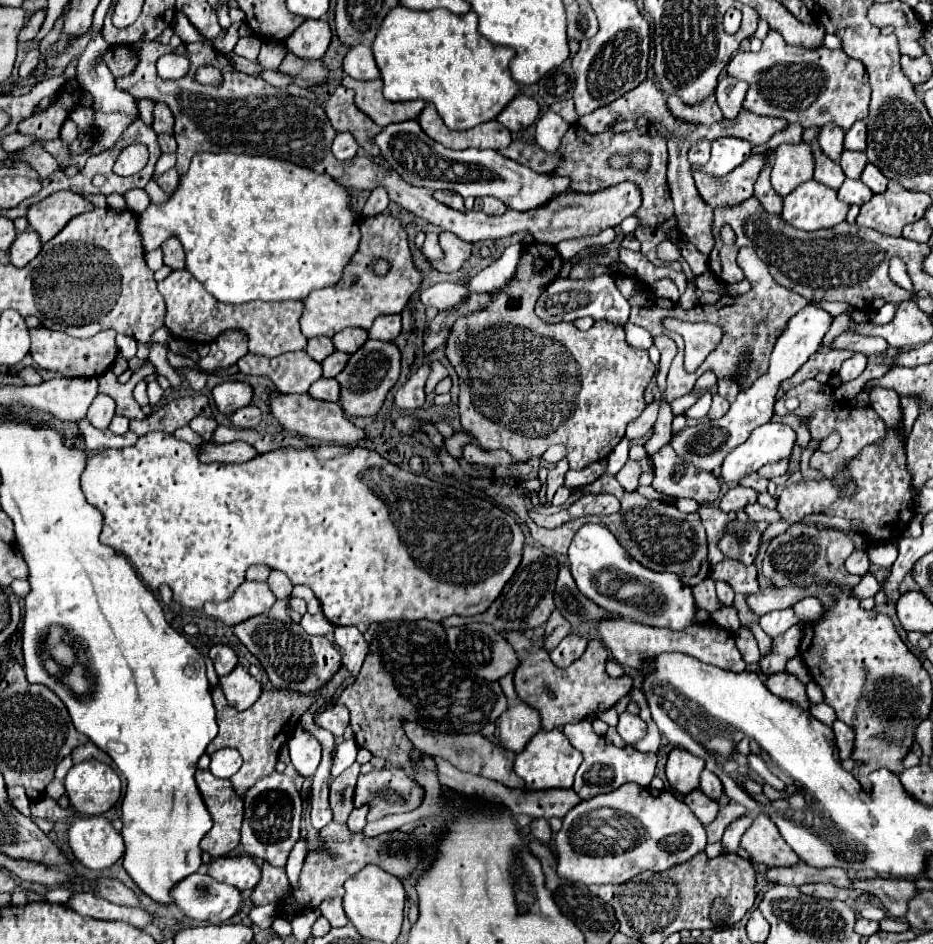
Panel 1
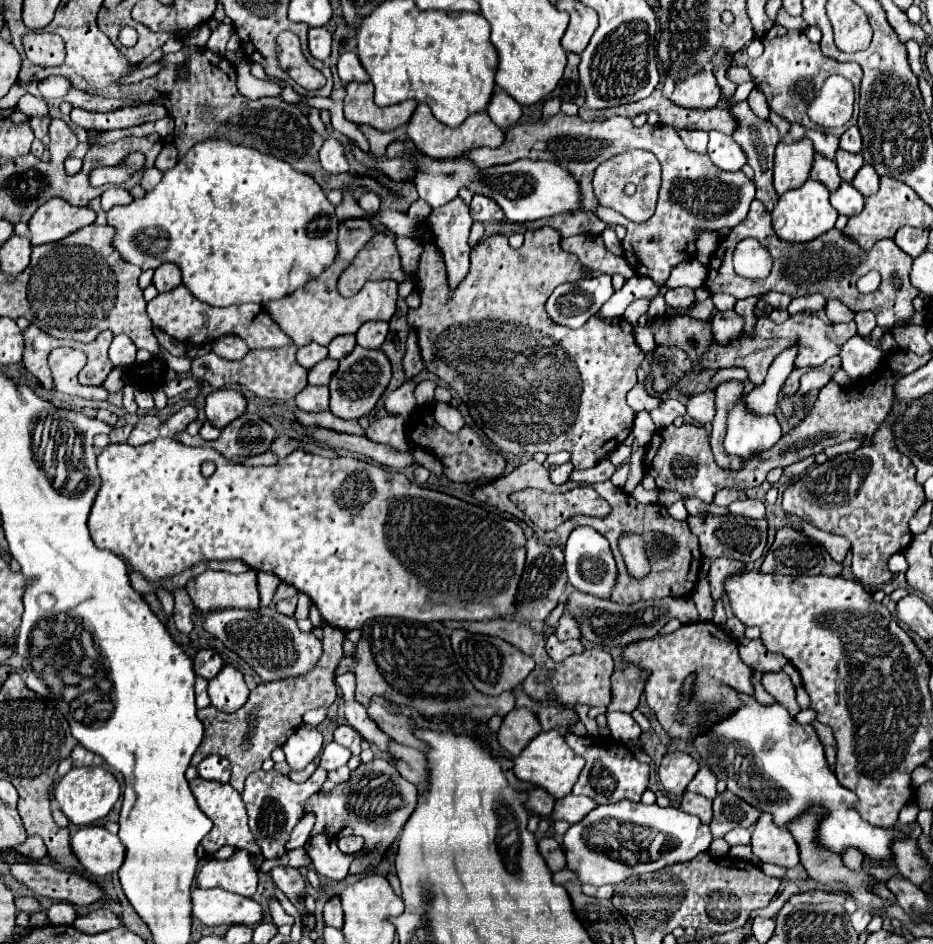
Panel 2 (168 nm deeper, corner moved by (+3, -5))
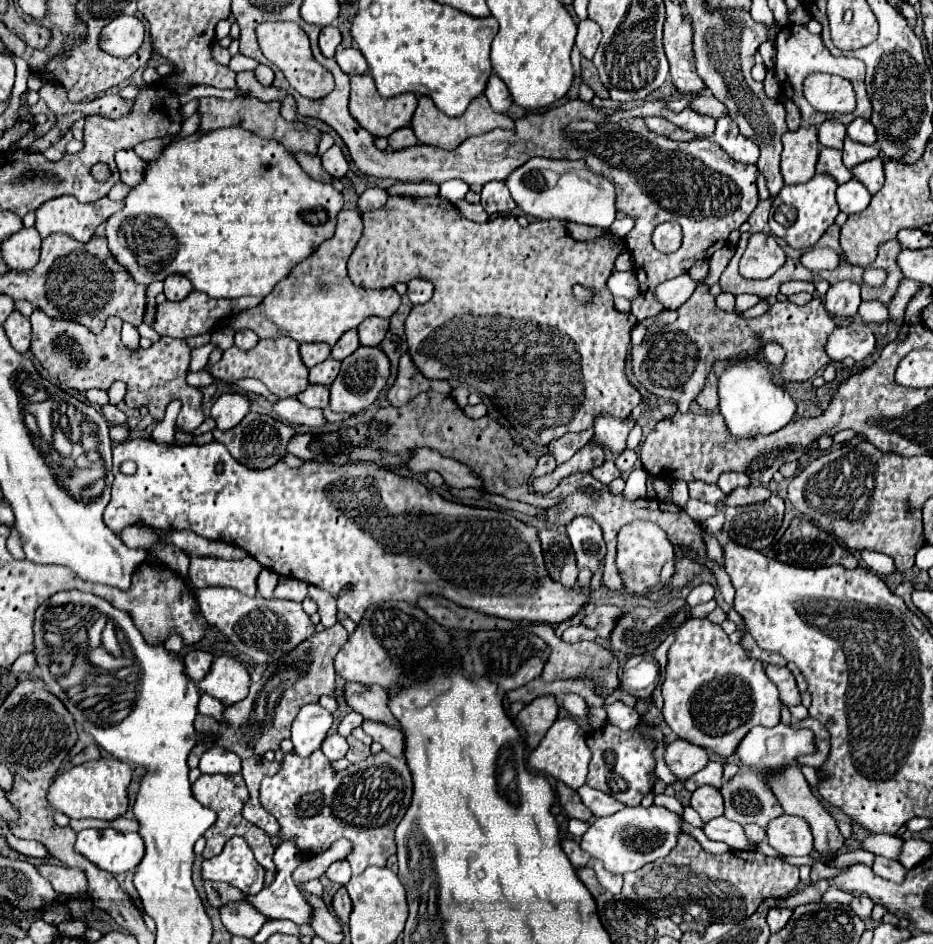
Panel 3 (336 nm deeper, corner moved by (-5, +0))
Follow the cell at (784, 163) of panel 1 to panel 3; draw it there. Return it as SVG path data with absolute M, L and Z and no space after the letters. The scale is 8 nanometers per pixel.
M802 125L798 131L786 131L782 135L784 151L780 171L786 185L798 185L814 177L814 165L818 155L814 157L814 149L822 149L814 137L818 135L816 127Z

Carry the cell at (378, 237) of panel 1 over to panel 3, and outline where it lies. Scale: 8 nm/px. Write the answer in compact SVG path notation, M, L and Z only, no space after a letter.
M344 209L338 215L338 225L332 241L324 243L312 259L306 259L292 271L292 275L280 281L270 295L264 297L260 307L242 311L234 321L234 329L252 329L262 339L292 337L298 343L324 341L336 345L336 341L348 329L358 327L366 317L392 317L400 307L400 295L394 287L388 289L360 289L350 279L342 279L346 273L346 261L352 255L358 239L362 237L362 215L356 209Z

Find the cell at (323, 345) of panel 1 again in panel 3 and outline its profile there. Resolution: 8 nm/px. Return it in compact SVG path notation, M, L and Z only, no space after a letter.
M302 343L300 357L306 367L314 367L330 357L330 345L328 343Z

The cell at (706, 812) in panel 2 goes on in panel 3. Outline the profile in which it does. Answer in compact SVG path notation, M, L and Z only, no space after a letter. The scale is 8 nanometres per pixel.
M698 787L694 793L692 793L692 799L690 799L690 805L698 811L698 815L702 817L702 821L708 821L708 819L714 819L714 817L720 817L722 815L722 795L718 789L714 787Z

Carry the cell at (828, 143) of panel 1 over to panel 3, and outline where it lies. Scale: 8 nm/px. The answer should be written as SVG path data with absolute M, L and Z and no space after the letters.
M824 121L818 129L818 139L824 147L842 149L842 141L846 137L846 127L838 121Z

